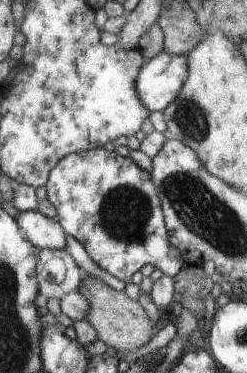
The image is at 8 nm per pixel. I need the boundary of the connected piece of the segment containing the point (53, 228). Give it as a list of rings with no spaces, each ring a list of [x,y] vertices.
[[[37,210],[17,211],[16,223],[28,240],[40,249],[65,249],[67,232],[55,218],[45,217]]]

